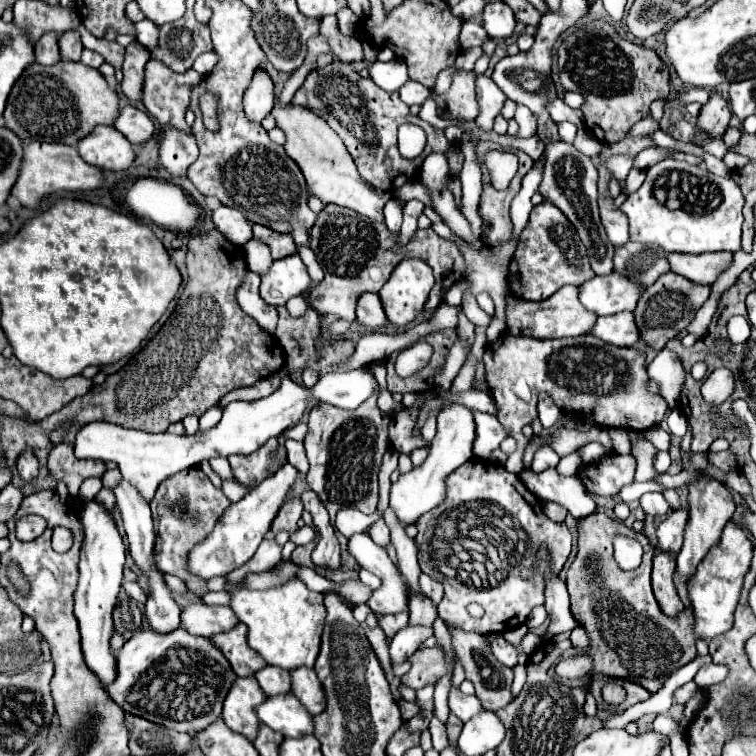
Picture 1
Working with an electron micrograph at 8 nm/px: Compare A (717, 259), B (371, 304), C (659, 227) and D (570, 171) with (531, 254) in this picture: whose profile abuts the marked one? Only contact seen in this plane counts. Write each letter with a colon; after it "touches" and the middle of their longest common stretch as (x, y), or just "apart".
A: apart
B: apart
C: apart
D: touches (575, 231)

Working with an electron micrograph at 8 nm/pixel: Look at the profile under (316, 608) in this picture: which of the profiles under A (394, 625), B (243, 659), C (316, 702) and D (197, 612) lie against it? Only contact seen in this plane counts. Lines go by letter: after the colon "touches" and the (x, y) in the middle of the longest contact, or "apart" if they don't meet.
A: apart
B: touches (249, 644)
C: touches (300, 667)
D: touches (233, 612)

